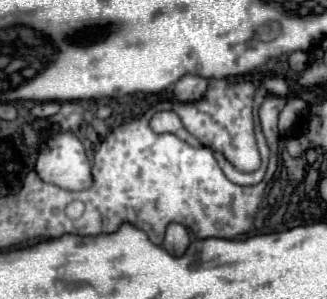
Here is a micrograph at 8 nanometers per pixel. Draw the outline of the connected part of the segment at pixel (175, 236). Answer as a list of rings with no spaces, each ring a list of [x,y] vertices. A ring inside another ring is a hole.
[[[168,224],[166,228],[166,238],[164,238],[164,248],[174,254],[174,256],[182,256],[186,252],[190,244],[190,234],[182,224]]]

